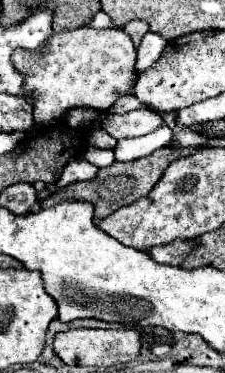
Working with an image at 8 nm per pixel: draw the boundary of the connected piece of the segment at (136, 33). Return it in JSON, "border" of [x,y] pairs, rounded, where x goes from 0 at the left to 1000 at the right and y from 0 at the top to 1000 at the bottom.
{"border":[[[587,54],[587,59],[569,59],[569,64],[551,70],[551,80],[578,91],[596,123],[622,123],[631,97],[658,86],[658,64],[649,64],[640,54]]]}

